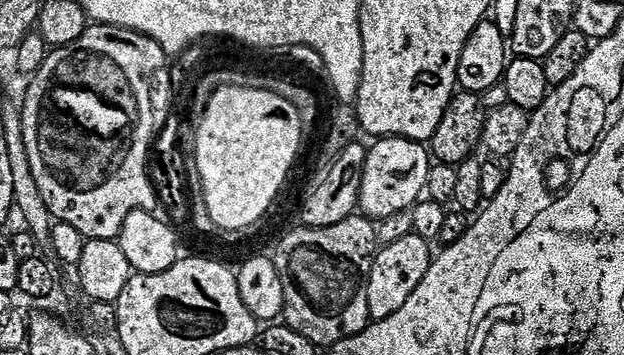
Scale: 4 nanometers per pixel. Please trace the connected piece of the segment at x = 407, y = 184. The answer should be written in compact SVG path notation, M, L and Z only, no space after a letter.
M385 136L378 139L374 147L368 149L368 158L364 162L363 182L360 184L360 200L358 207L361 212L381 221L397 211L412 209L424 195L433 165L430 149L421 142L411 141L409 138L394 138Z

